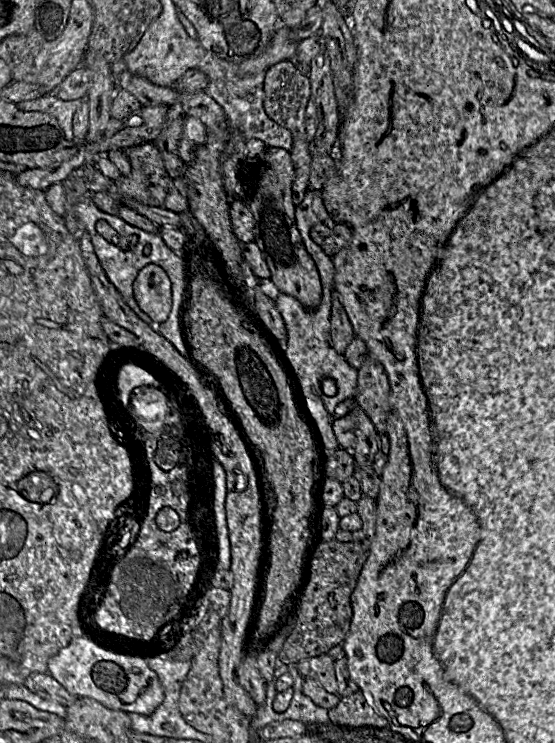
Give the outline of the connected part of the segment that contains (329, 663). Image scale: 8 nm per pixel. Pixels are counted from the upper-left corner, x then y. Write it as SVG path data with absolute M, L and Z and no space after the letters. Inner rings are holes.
M321 654L298 662L296 668L303 678L313 678L327 692L338 694L334 662L328 654Z

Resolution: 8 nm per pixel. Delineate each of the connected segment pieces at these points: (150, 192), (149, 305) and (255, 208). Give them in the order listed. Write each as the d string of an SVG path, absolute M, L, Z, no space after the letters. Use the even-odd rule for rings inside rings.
M142 143L125 151L131 172L114 180L119 197L130 197L145 205L162 207L172 178L164 167L158 148L154 143Z
M149 263L137 274L133 284L134 298L154 323L164 322L171 310L171 283L166 272Z
M266 146L258 156L259 161L248 162L239 182L242 192L249 194L248 207L254 218L254 242L269 268L269 279L277 291L296 298L307 310L315 310L322 300L323 289L317 266L306 250L296 225L292 199L294 166L290 152ZM253 169L255 173L252 182Z

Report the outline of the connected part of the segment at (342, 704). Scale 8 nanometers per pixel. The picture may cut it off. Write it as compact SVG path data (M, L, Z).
M362 690L340 697L339 703L327 710L330 721L335 725L387 727L387 720L376 711Z

